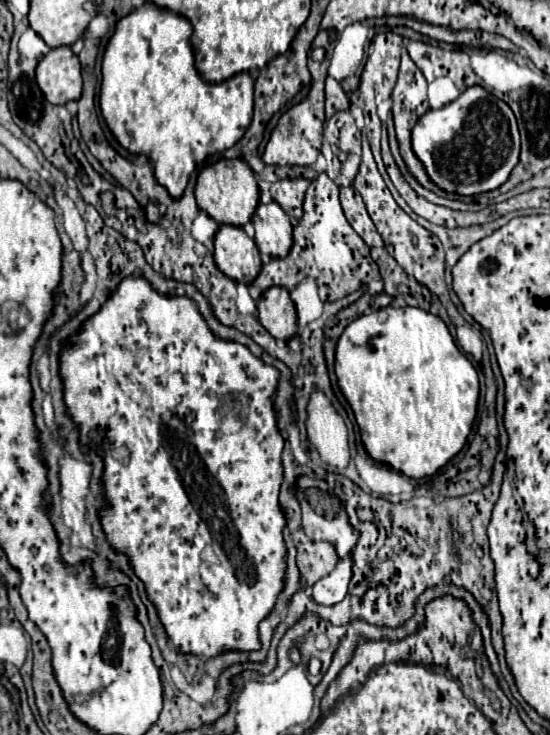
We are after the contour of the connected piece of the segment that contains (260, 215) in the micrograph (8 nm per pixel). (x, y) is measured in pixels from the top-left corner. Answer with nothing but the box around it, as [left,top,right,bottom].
[254,204,292,258]

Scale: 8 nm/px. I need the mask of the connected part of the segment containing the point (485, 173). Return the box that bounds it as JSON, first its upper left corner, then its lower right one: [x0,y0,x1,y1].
[412,86,520,196]

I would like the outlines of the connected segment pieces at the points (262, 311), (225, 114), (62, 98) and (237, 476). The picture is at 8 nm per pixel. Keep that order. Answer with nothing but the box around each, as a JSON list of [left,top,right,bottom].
[[258,286,296,340],[100,2,254,200],[36,46,82,104],[60,276,286,658]]

